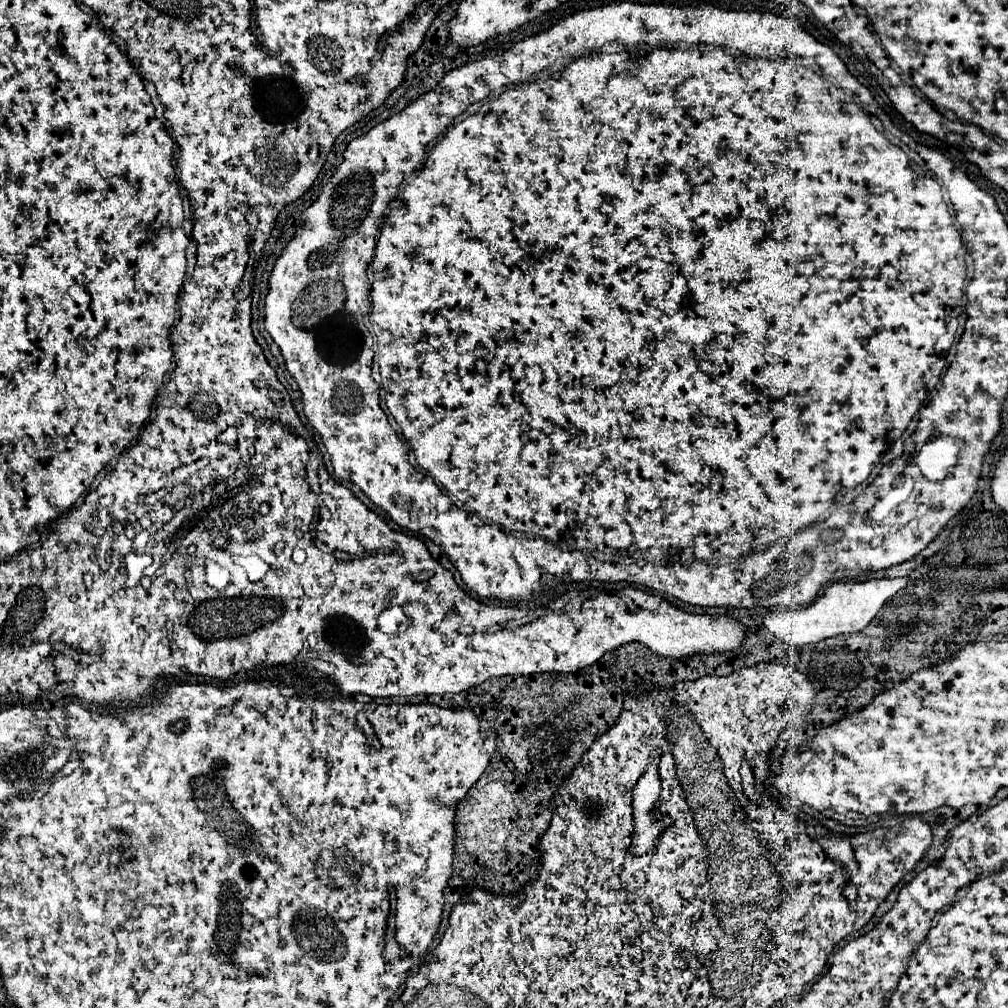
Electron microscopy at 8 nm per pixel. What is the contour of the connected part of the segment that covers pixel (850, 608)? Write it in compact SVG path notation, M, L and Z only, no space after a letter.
M879 579L879 581L849 581L849 583L833 583L829 585L811 605L803 609L781 609L773 611L763 619L763 625L787 645L809 645L827 637L857 633L863 631L877 611L889 601L899 589L907 585L907 579Z

